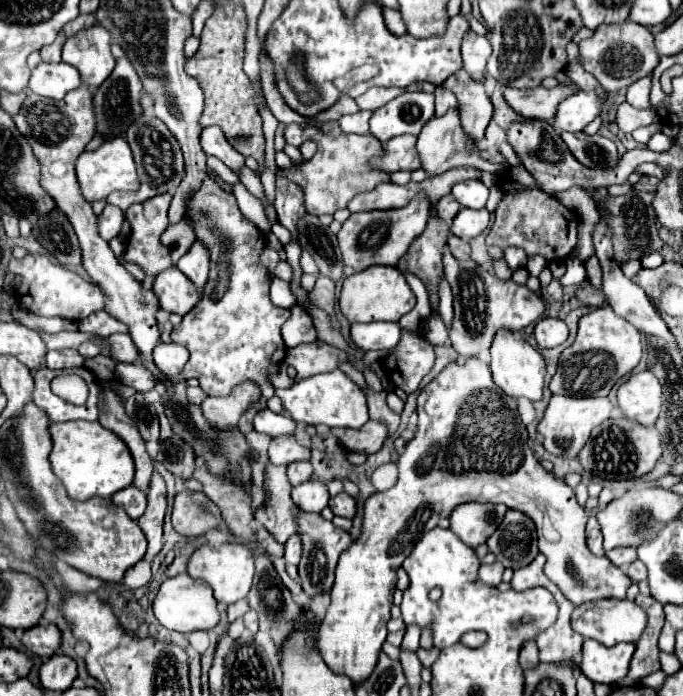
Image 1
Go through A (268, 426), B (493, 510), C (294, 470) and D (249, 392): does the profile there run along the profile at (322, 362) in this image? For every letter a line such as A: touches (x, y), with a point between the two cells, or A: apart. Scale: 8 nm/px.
A: apart
B: apart
C: apart
D: apart

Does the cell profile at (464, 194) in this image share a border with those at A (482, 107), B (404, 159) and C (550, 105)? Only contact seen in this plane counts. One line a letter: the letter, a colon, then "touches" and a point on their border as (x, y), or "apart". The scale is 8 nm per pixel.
A: apart
B: apart
C: apart

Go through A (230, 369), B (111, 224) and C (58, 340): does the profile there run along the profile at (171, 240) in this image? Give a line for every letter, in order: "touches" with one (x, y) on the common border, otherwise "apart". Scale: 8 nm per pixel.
A: touches (191, 228)
B: apart
C: apart

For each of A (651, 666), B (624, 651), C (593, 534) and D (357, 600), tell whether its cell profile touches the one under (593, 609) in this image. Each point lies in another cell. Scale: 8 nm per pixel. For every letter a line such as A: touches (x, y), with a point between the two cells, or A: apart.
A: touches (647, 619)
B: touches (607, 645)
C: apart
D: touches (604, 598)

